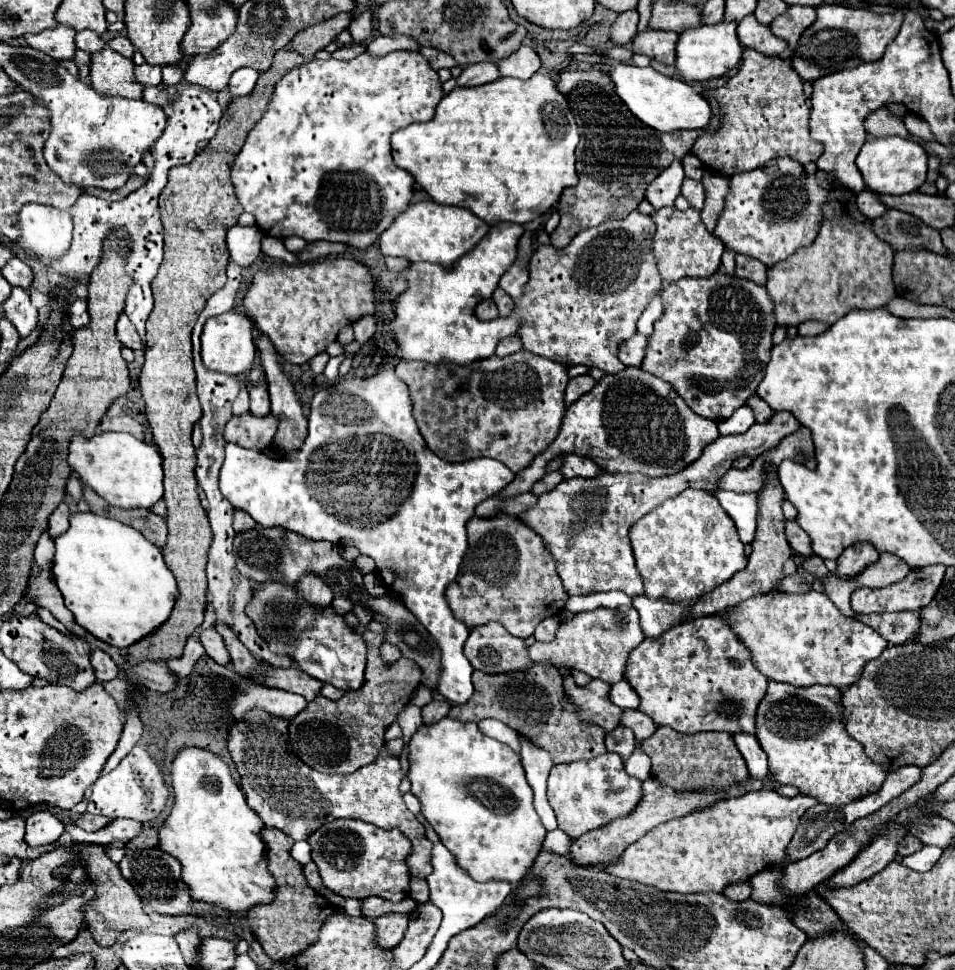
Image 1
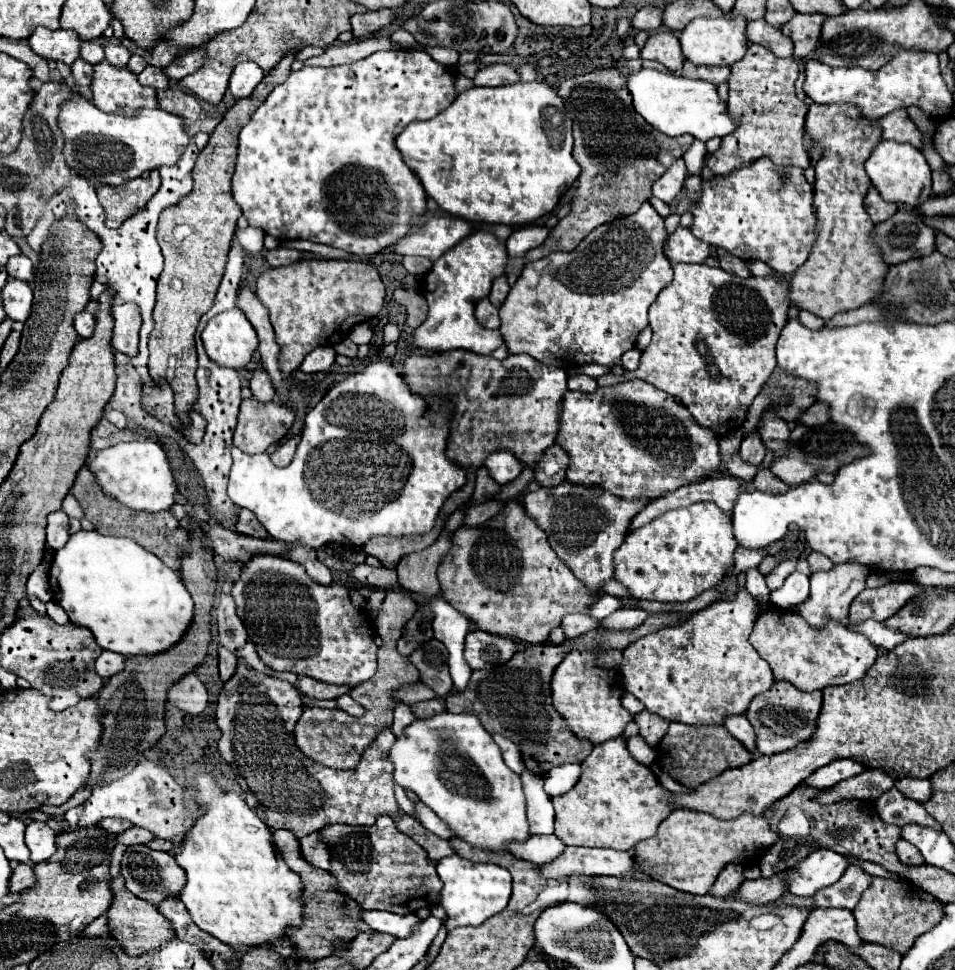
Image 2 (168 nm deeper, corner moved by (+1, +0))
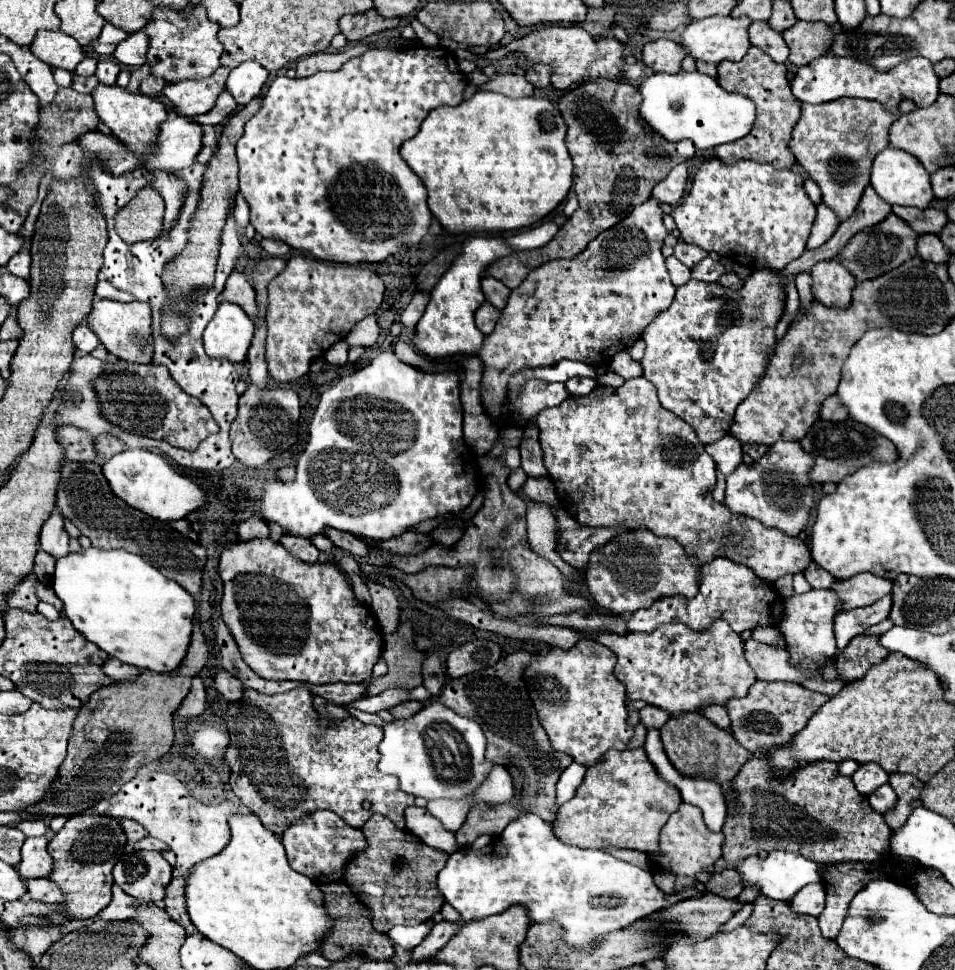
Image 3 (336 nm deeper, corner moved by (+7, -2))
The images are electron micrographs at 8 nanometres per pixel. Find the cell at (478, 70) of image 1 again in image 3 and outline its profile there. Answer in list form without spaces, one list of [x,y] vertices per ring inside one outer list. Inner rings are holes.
[[[496,74],[490,82],[482,84],[482,90],[492,90],[500,92],[508,98],[522,98],[522,96],[532,96],[534,86],[524,78],[524,76],[514,76],[514,74]]]

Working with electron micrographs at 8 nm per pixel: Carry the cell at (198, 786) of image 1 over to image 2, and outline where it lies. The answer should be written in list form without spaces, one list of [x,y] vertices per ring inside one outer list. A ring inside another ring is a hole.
[[[198,772],[194,782],[196,804],[202,814],[178,844],[178,852],[174,852],[176,862],[186,872],[186,886],[180,900],[188,908],[198,928],[210,932],[238,952],[248,950],[250,946],[268,944],[274,938],[282,938],[288,926],[302,922],[302,882],[294,872],[290,872],[280,854],[274,850],[272,830],[258,818],[258,814],[240,794],[222,790],[210,772]]]

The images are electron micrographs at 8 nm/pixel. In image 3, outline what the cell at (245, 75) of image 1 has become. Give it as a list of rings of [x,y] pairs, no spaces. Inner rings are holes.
[[[244,62],[230,72],[226,88],[228,92],[232,92],[234,100],[240,106],[246,106],[252,98],[260,96],[268,76],[270,72],[264,66],[260,66],[258,62]]]

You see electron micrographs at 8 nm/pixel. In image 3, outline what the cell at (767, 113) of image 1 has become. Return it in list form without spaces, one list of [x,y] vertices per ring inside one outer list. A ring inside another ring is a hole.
[[[750,46],[748,54],[740,62],[720,62],[718,64],[718,84],[728,92],[738,92],[748,96],[756,104],[756,124],[752,132],[736,140],[732,144],[722,144],[716,148],[716,158],[720,158],[724,164],[740,162],[740,160],[754,160],[754,162],[766,162],[774,168],[790,168],[796,164],[792,152],[788,150],[790,134],[794,124],[800,118],[800,102],[796,102],[794,94],[790,92],[790,82],[786,78],[786,66],[774,62],[766,52],[762,52],[756,46]]]

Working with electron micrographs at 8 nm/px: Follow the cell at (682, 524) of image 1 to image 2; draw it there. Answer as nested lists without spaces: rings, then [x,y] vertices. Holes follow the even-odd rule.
[[[694,502],[684,508],[668,510],[662,516],[654,518],[650,524],[628,532],[622,546],[616,550],[616,580],[622,582],[634,598],[638,600],[656,600],[656,602],[688,602],[702,594],[704,590],[714,588],[728,570],[734,566],[734,550],[738,542],[732,534],[730,516],[720,510],[714,502]]]

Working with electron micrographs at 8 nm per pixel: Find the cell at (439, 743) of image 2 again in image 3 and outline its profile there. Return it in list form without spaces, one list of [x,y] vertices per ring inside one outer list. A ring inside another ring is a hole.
[[[438,700],[424,704],[422,710],[408,720],[376,720],[376,726],[386,732],[378,746],[378,770],[396,776],[400,780],[400,790],[412,796],[422,796],[426,800],[460,800],[470,796],[492,770],[492,764],[486,764],[484,758],[486,738],[480,724],[456,714]]]

